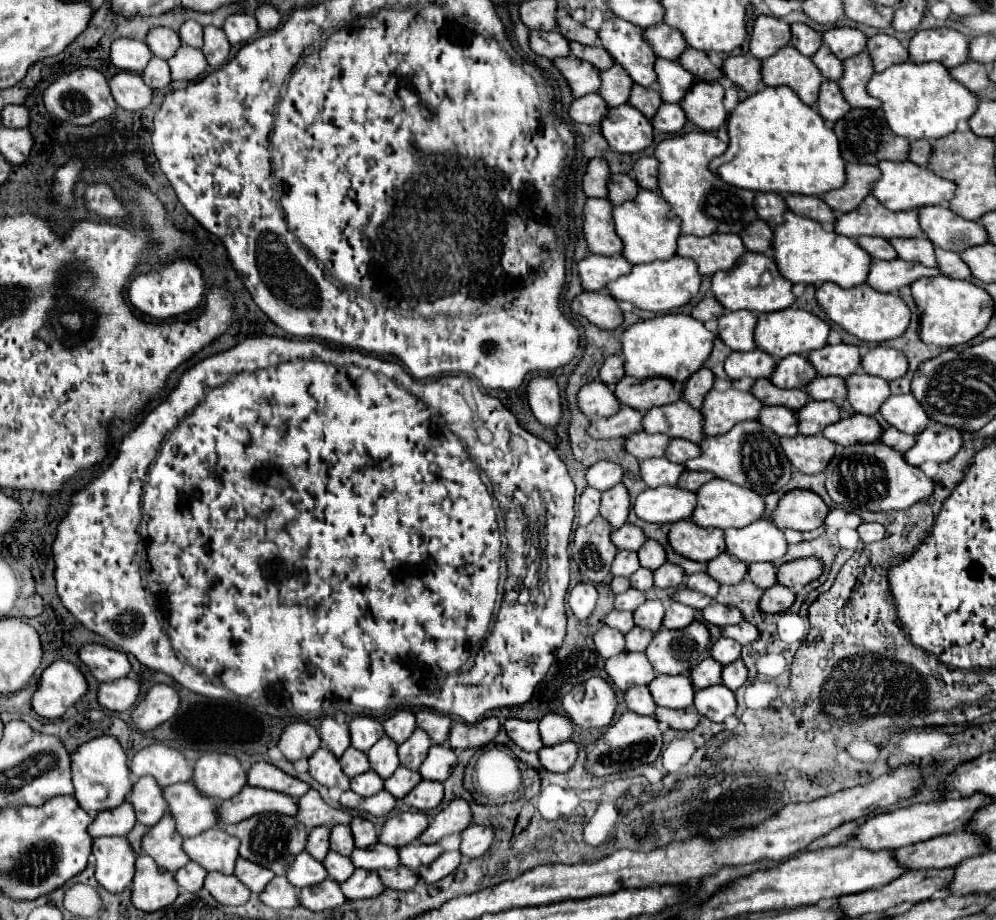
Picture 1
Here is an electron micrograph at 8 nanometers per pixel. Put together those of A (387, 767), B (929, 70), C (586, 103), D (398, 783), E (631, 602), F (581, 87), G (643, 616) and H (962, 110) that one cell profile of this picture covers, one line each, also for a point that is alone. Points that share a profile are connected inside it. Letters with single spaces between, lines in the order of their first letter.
A
B H
C
D
E
F
G

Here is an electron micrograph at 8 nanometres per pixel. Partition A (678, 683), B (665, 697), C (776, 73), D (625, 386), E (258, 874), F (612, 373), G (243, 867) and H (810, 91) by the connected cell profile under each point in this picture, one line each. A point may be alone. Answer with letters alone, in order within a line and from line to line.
A B
C H
D
E G
F

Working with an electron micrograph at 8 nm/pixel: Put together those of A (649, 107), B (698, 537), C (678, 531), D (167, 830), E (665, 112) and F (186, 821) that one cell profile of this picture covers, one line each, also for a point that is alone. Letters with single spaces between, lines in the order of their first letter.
A
B C
D
E
F

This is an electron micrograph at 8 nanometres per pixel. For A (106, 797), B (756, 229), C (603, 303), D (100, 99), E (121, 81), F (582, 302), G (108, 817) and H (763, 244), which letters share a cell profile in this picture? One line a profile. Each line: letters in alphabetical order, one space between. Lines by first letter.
A
B H
C F
D
E
G

